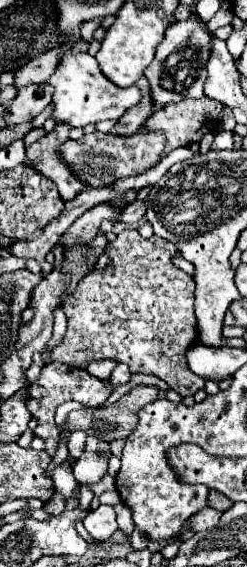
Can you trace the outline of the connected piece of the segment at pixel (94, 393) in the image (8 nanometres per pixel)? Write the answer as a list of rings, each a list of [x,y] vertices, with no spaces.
[[[48,362],[42,368],[40,378],[36,378],[36,382],[28,388],[28,410],[38,420],[34,434],[46,442],[46,452],[52,456],[56,452],[56,444],[60,440],[60,432],[54,424],[54,412],[62,402],[78,400],[84,406],[102,406],[110,394],[112,394],[112,386],[104,384],[100,378],[90,376],[86,370],[78,370],[78,368],[72,368],[62,362]]]

